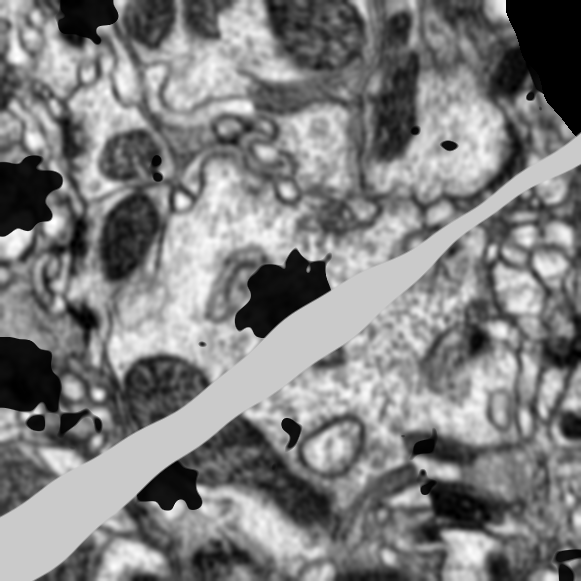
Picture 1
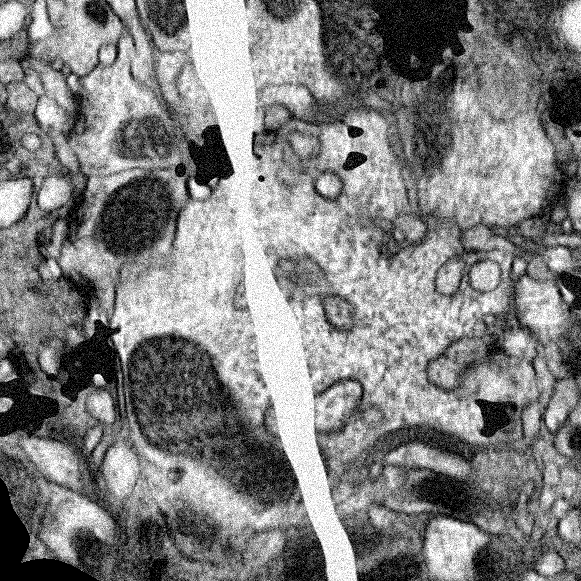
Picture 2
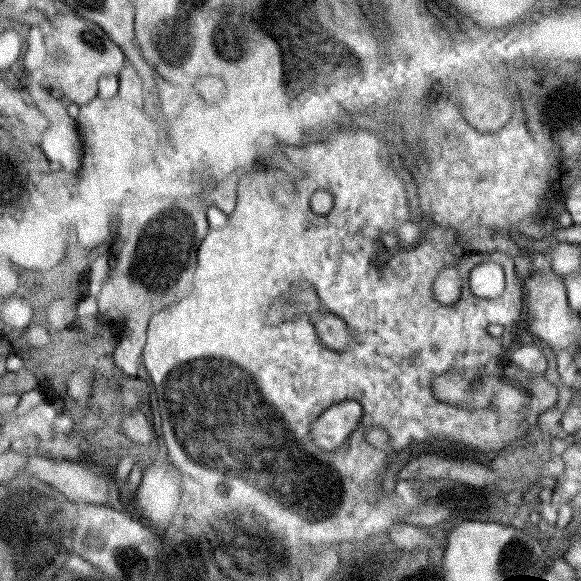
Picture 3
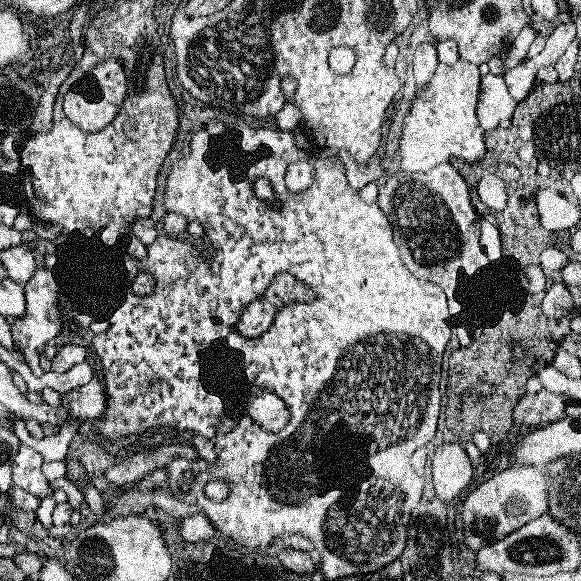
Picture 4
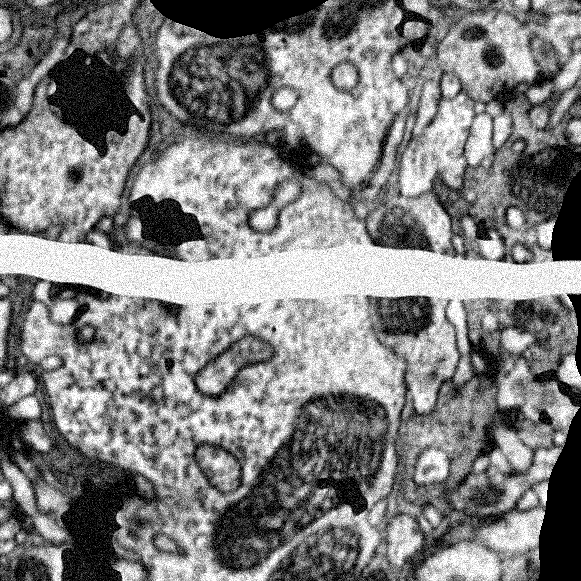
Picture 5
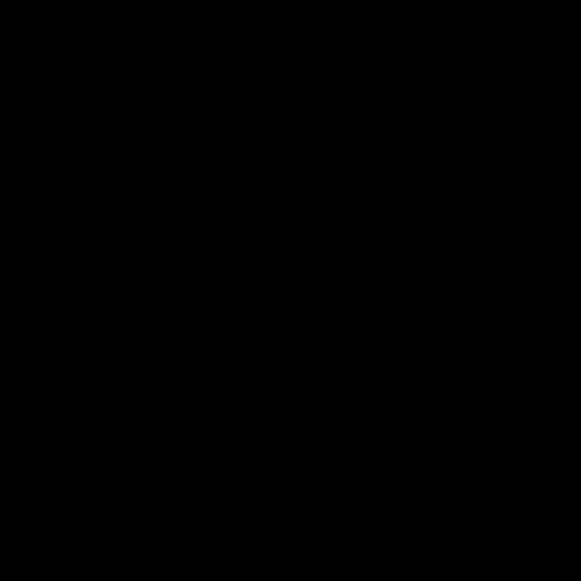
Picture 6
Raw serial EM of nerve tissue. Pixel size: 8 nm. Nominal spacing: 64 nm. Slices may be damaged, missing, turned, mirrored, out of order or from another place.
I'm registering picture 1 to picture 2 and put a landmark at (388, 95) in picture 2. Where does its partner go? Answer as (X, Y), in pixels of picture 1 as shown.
(358, 89)

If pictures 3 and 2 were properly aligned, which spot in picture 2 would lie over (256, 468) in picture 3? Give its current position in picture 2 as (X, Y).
(208, 455)

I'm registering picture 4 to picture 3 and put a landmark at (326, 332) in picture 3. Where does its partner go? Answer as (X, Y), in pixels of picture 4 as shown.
(268, 316)

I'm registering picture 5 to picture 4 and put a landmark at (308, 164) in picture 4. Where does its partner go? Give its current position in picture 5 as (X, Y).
(298, 179)

